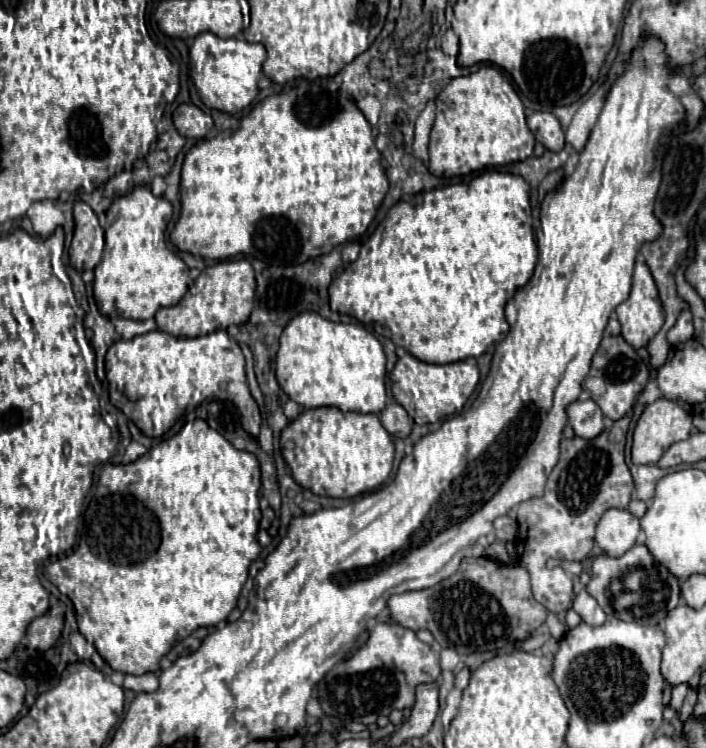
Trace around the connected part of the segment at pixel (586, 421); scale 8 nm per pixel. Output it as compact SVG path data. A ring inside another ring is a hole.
M593 399L573 401L567 405L567 417L575 435L583 439L597 437L603 431L603 413Z

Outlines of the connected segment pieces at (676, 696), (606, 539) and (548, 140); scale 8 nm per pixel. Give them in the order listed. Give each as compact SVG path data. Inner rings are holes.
M677 685L677 687L673 687L673 691L671 691L671 701L669 701L669 707L671 709L675 709L675 711L679 711L681 709L681 705L683 705L683 699L685 699L685 695L687 695L687 685Z
M609 509L597 525L595 543L609 557L621 557L635 545L639 531L639 519L627 509Z
M535 111L529 115L527 125L535 139L543 143L549 151L561 151L565 145L565 133L559 125L559 119L553 113L545 111Z

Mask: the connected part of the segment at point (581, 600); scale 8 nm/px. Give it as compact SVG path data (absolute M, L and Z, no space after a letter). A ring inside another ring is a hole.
M583 589L575 595L573 599L573 609L581 615L581 619L587 623L587 625L601 625L605 621L605 613L603 609L597 605L597 601ZM599 613L599 617L597 617Z

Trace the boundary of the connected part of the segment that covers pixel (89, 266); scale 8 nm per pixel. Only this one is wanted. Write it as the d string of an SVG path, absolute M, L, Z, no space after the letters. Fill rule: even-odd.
M83 201L75 203L73 217L75 217L75 235L73 235L73 243L69 247L71 265L77 271L93 270L103 256L104 229L100 226L93 209Z

